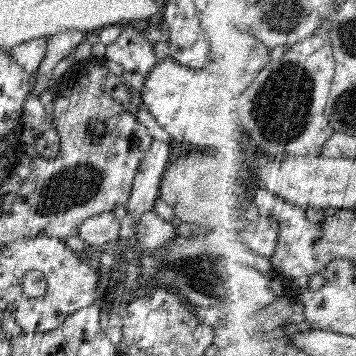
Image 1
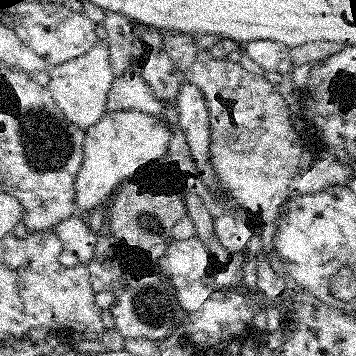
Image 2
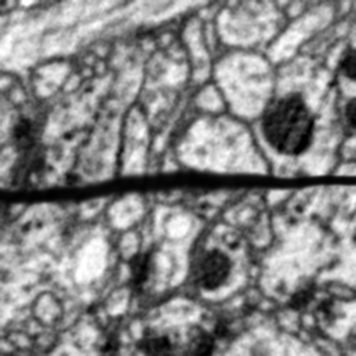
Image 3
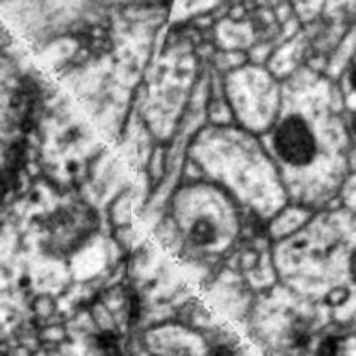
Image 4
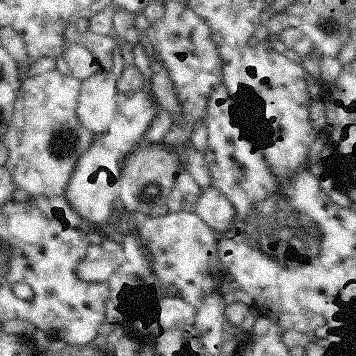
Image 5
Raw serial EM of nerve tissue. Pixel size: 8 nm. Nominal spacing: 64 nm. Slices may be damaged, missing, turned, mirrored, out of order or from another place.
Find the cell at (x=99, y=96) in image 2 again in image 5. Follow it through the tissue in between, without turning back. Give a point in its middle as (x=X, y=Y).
(x=105, y=101)

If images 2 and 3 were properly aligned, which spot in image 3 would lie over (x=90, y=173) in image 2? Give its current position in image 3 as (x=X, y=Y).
(x=248, y=165)

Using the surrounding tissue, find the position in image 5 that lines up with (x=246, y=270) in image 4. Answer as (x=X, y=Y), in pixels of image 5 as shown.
(x=113, y=264)

